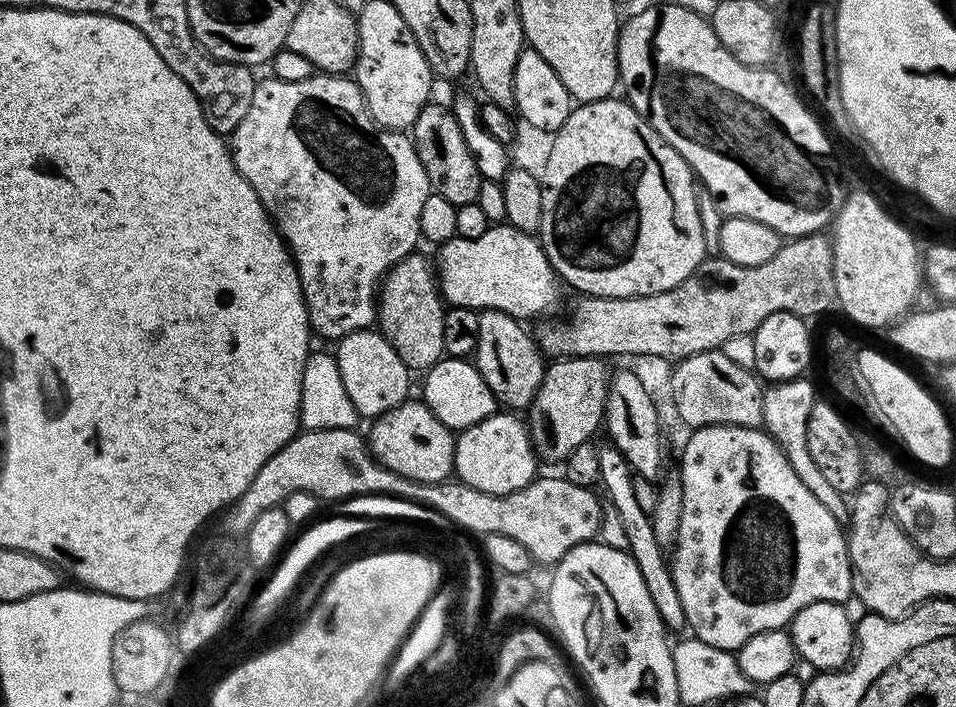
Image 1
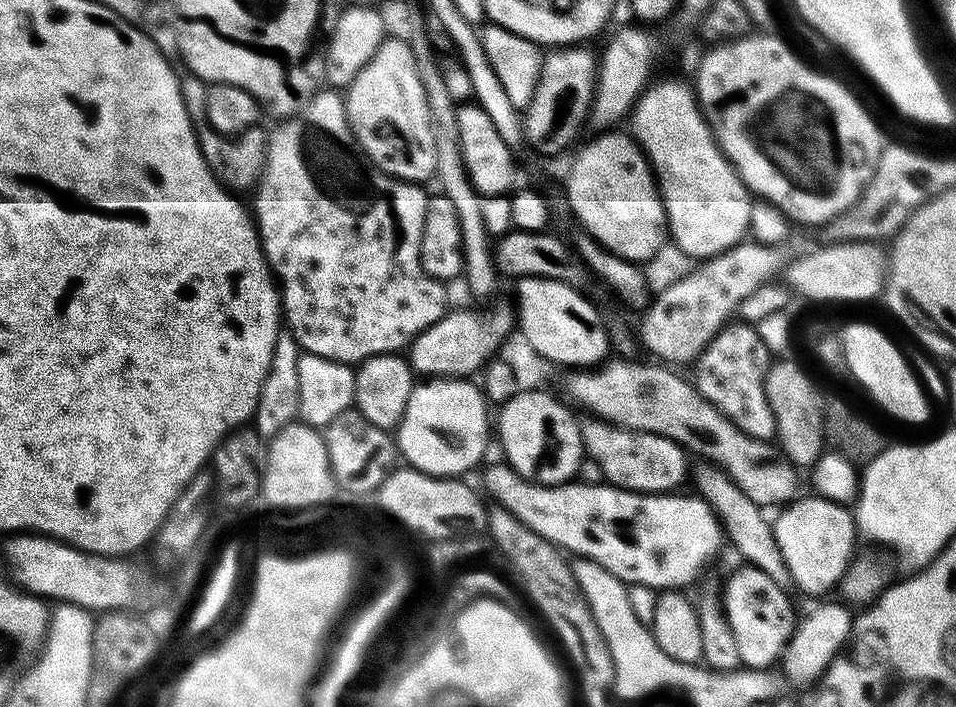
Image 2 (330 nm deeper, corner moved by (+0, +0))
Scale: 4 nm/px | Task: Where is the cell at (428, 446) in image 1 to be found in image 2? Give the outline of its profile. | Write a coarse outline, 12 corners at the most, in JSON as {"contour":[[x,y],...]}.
{"contour":[[484,488],[543,540],[628,586],[680,590],[720,548],[699,495]]}

